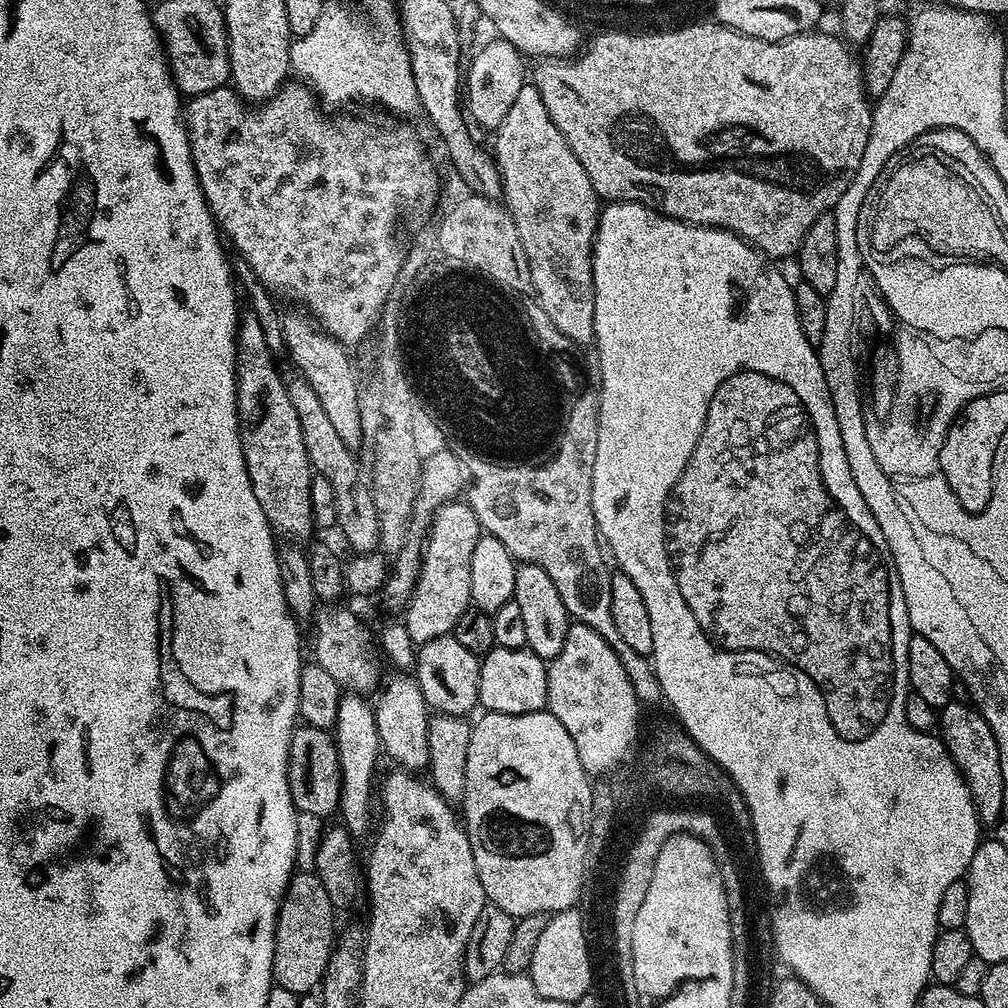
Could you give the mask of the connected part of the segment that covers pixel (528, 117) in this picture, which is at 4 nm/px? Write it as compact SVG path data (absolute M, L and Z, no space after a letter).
M525 82L518 90L514 106L510 106L494 136L502 200L526 250L531 291L557 331L575 344L587 344L594 330L592 244L596 241L602 201L586 170L582 170L582 162L574 158L574 150L554 126L535 83Z

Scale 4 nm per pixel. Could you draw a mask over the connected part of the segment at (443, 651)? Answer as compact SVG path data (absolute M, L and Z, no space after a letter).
M450 634L419 645L415 653L414 679L422 690L424 703L436 714L467 717L480 699L480 660Z

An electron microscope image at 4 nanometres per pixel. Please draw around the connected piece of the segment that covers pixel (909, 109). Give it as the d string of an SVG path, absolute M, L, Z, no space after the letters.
M930 12L928 16L920 15L920 20L911 17L908 24L908 43L904 49L904 57L896 66L896 73L884 96L875 101L872 109L872 129L864 152L858 157L855 165L856 173L849 184L843 185L844 193L838 198L834 209L839 223L845 229L854 226L856 204L861 204L870 190L870 186L884 169L884 163L901 150L907 149L911 140L919 141L924 132L932 128L950 127L965 132L972 132L972 124L976 124L976 112L984 112L984 116L992 116L992 112L1006 112L1006 98L1002 94L1002 62L1006 59L1004 40L996 33L996 28L989 17L979 12Z

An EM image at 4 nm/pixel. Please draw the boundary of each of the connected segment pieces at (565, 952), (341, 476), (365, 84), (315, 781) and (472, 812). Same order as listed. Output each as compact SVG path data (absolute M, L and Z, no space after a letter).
M576 910L558 912L549 919L546 930L542 930L542 938L538 938L530 969L538 994L572 1005L575 1000L593 991L588 984L588 963L580 931L580 925L585 921L585 917Z
M293 375L293 380L287 381L287 392L290 403L297 411L301 422L302 442L305 443L309 462L319 475L325 476L332 487L332 502L334 505L334 520L346 534L346 542L353 553L370 553L377 551L380 545L379 520L375 514L372 489L367 483L360 481L360 472L352 458L353 451L338 438L338 430L330 423L326 410L322 410L322 402L318 402L318 394L314 394L314 386L304 379L303 375Z
M376 4L372 10L380 23L380 40L374 33L367 32L346 9L325 7L314 30L293 39L292 49L288 51L291 71L311 76L317 88L330 100L343 100L363 93L408 110L411 105L419 104L420 99L412 76L412 64L408 61L408 49L398 31L397 13L395 16L384 4Z
M300 726L292 733L292 741L288 747L288 785L290 786L290 794L292 795L292 805L297 808L301 813L309 812L312 816L336 816L340 810L340 768L339 756L336 749L335 739L323 728L310 728L307 726Z
M541 710L538 712L527 712L526 714L502 714L501 712L485 711L484 717L480 721L475 721L472 724L472 733L470 734L470 746L468 747L468 753L466 754L466 790L464 791L464 799L462 801L462 818L480 818L482 812L488 810L488 804L498 802L502 804L504 808L520 814L520 816L526 816L526 818L532 818L532 820L538 820L542 822L544 826L550 828L550 842L552 842L552 834L560 834L560 836L570 836L570 828L568 828L568 812L572 810L572 806L578 802L578 786L582 786L582 774L585 772L582 762L578 758L578 746L574 746L574 738L570 738L570 734L566 734L566 726L562 726L562 722L558 722L558 718L554 718L554 714L547 710Z

